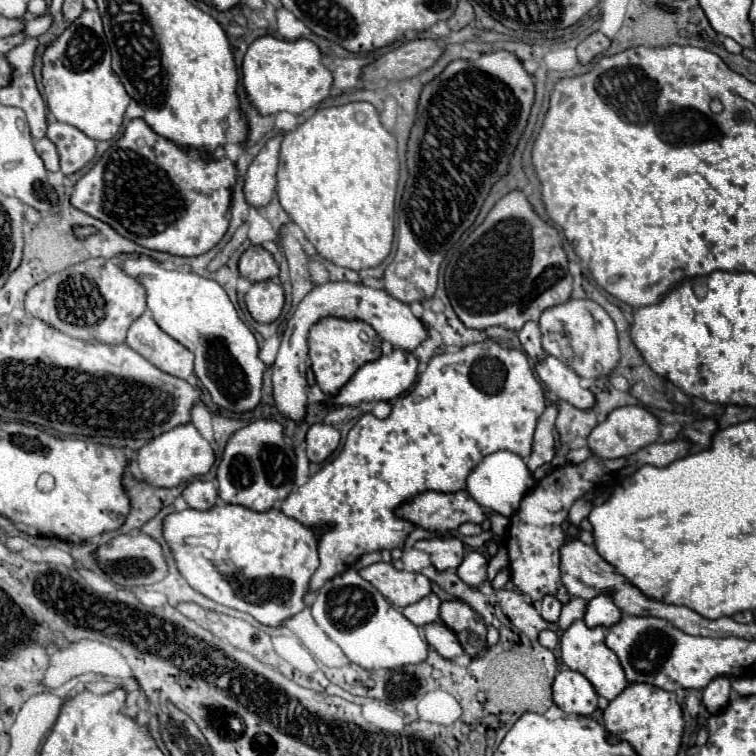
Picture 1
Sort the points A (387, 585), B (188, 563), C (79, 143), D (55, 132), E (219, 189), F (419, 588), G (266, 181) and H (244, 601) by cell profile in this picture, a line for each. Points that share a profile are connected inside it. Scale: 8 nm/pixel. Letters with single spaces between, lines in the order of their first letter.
A F
B H
C D
E
G

